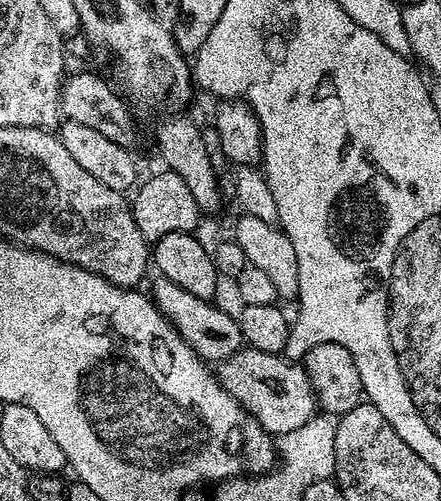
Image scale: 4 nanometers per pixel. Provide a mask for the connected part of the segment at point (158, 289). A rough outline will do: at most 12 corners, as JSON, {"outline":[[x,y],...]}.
{"outline":[[155,276],[152,300],[207,363],[243,348],[233,312]]}

